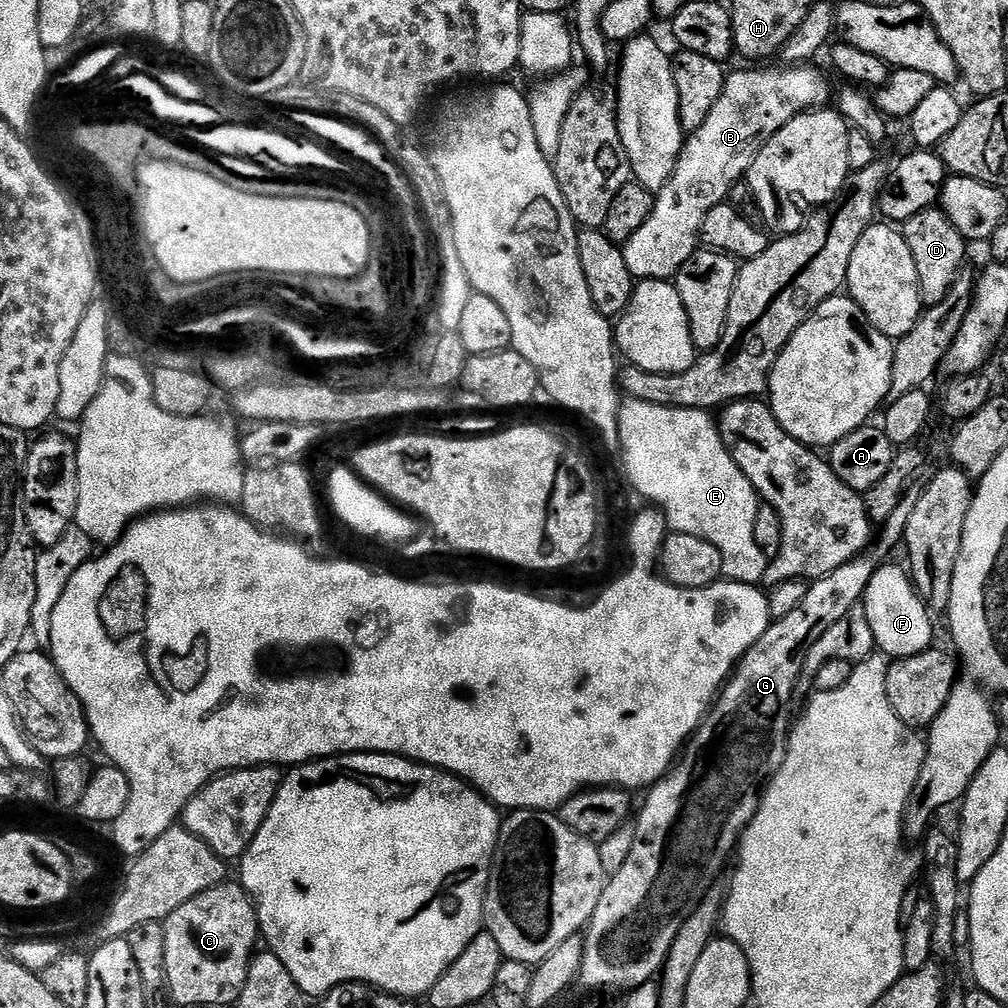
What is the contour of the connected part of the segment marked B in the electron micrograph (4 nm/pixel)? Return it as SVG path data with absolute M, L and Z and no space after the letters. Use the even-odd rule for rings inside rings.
M752 66L749 72L732 72L727 73L724 81L724 93L718 98L718 102L714 102L710 115L706 118L706 122L702 122L702 126L698 126L698 130L687 133L684 149L680 152L680 157L676 163L674 174L668 180L668 184L662 191L655 193L656 205L650 214L650 218L646 218L646 223L642 225L642 230L638 230L638 234L634 234L634 238L630 238L622 245L624 249L624 257L626 258L626 266L630 266L630 274L635 276L637 281L642 280L667 280L671 281L682 270L682 266L688 261L693 254L701 247L700 231L702 230L702 222L706 222L706 214L710 214L710 210L714 206L725 203L728 200L730 190L735 184L741 183L747 177L750 166L754 162L754 158L758 158L758 154L762 150L762 146L766 146L766 142L770 142L770 138L778 130L782 130L782 126L786 126L786 122L790 122L795 116L802 115L803 112L815 109L817 106L824 106L830 100L830 92L828 96L828 80L819 72L818 69L812 68L816 66L779 66L780 68L764 68L768 66Z

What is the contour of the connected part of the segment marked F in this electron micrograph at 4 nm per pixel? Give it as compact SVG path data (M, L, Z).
M885 562L870 578L862 607L866 622L870 622L870 631L874 634L877 649L889 658L913 656L933 647L932 620L930 609L912 585L912 577L903 567L893 562Z

